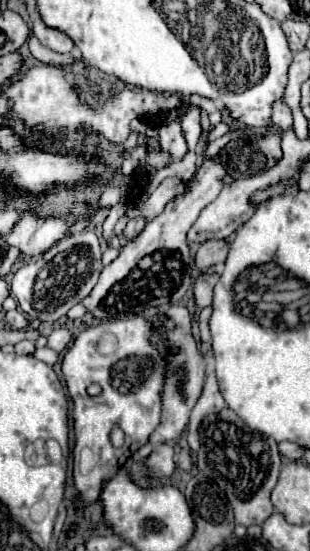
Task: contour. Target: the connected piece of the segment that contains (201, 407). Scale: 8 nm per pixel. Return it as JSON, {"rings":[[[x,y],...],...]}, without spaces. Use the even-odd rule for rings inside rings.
{"rings":[[[209,373],[207,375],[207,381],[205,381],[205,387],[203,387],[203,393],[191,413],[191,421],[187,425],[187,443],[193,451],[193,455],[197,453],[199,449],[199,437],[197,437],[197,427],[203,419],[203,415],[209,415],[209,413],[215,413],[219,409],[225,407],[225,399],[219,391],[219,385],[217,385],[217,379],[215,379],[215,373]]]}

